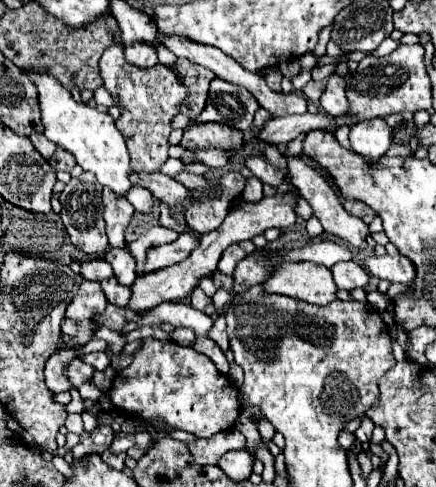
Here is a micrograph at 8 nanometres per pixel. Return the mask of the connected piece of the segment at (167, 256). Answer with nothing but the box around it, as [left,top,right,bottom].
[143,233,197,273]

